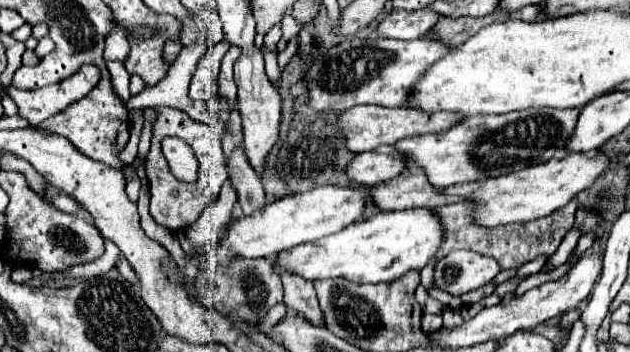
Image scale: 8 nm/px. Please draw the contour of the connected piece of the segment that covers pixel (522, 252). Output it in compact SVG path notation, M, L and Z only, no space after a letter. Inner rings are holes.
M450 203L444 207L434 207L436 215L440 215L440 219L444 219L444 227L448 227L448 237L444 241L444 247L440 249L440 255L436 255L436 259L432 259L432 263L428 263L428 267L424 267L422 271L422 285L428 289L432 283L432 275L434 275L434 265L448 255L454 249L466 249L466 251L476 251L488 257L494 257L502 269L512 269L512 267L520 267L532 259L536 259L538 255L546 255L552 257L554 251L558 249L558 245L562 243L564 235L570 231L572 223L554 223L552 217L542 217L536 221L528 221L528 223L512 223L512 225L500 225L500 227L476 227L472 223L472 219L468 219L472 209L468 209L468 205L464 203Z

